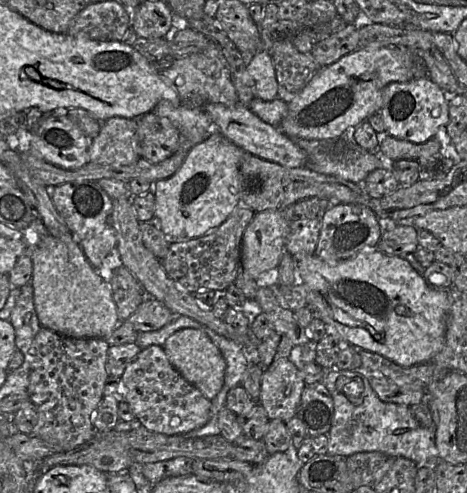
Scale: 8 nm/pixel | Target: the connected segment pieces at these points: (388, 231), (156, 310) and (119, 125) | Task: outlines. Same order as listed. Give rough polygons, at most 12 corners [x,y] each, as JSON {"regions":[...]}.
{"regions":[[[382,221],[378,248],[404,258],[419,248],[413,226]],[[147,296],[126,320],[137,332],[155,331],[175,315]],[[111,117],[90,140],[91,163],[140,158],[136,120]]]}

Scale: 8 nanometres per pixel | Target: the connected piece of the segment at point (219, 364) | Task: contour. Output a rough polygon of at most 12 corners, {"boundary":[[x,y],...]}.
{"boundary":[[178,330],[163,349],[205,398],[224,384],[226,363],[205,332]]}

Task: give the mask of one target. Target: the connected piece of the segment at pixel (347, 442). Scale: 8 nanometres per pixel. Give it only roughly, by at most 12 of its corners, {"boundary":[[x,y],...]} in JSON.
{"boundary":[[333,369],[326,455],[380,452],[435,469],[435,429]]}

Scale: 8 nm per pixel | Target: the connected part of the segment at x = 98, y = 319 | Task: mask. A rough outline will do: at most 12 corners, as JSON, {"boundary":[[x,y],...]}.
{"boundary":[[74,238],[35,246],[40,325],[107,339],[121,322],[108,282]]}

